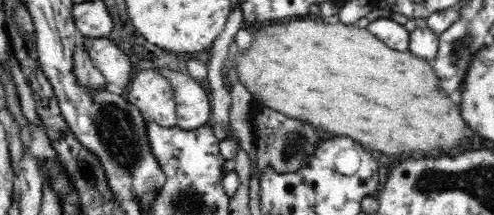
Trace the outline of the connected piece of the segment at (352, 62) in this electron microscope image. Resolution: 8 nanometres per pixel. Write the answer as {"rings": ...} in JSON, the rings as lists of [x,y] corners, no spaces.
{"rings":[[[295,19],[293,21],[265,25],[259,28],[250,30],[252,34],[252,42],[247,52],[235,54],[235,72],[239,82],[247,88],[253,95],[254,100],[260,100],[265,106],[269,106],[277,112],[282,112],[289,118],[296,118],[303,122],[308,122],[317,128],[323,128],[327,132],[333,132],[337,136],[349,136],[361,144],[365,151],[376,150],[391,157],[398,158],[406,156],[406,153],[417,152],[433,152],[433,150],[443,150],[443,152],[451,152],[459,146],[463,146],[463,142],[471,142],[473,140],[473,132],[469,132],[467,124],[463,122],[461,114],[459,114],[459,104],[455,104],[451,98],[447,98],[441,90],[439,90],[439,80],[433,74],[431,66],[427,64],[429,60],[415,56],[410,50],[399,52],[389,48],[384,42],[381,42],[376,36],[373,36],[367,29],[362,29],[354,24],[344,24],[341,21],[335,24],[315,21],[312,19]]]}

